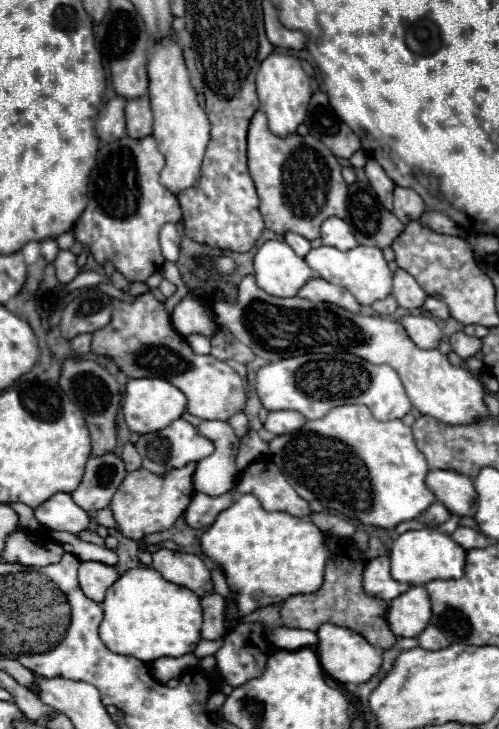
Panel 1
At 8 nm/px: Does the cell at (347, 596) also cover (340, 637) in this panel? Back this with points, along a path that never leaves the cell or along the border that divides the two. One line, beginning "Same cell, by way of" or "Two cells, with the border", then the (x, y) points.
Two cells, with the border (323, 624), (325, 622), (329, 622), (329, 624), (335, 624), (335, 626), (350, 628), (351, 630), (355, 630), (355, 632), (359, 632), (361, 636)

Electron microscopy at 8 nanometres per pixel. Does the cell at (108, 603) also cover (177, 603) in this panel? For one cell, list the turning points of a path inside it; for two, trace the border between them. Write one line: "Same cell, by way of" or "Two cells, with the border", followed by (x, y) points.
Same cell, by way of (169, 610)

